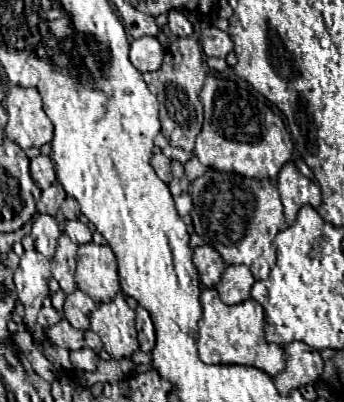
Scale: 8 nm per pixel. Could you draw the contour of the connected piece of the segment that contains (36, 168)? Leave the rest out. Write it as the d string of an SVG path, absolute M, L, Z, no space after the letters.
M38 155L36 159L32 159L30 161L30 175L40 189L50 187L56 181L56 171L54 171L52 159L44 157L44 155Z

